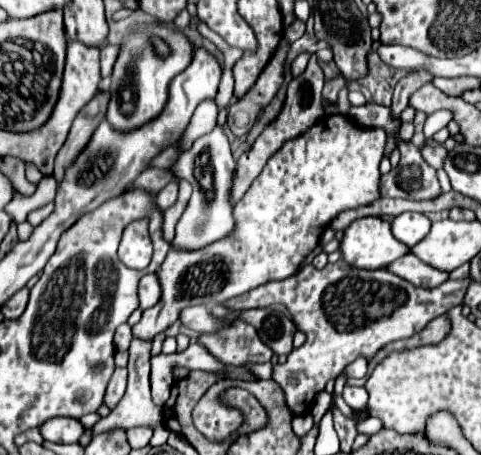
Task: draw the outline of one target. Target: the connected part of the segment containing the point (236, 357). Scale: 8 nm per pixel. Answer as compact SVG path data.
M239 319L217 335L201 335L199 341L227 365L267 363L273 357L273 351L261 343L257 331Z

